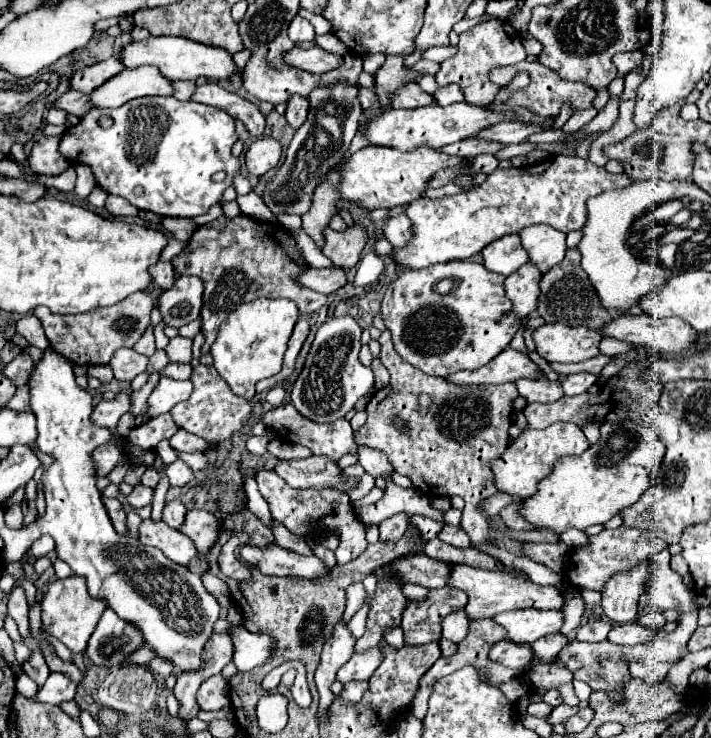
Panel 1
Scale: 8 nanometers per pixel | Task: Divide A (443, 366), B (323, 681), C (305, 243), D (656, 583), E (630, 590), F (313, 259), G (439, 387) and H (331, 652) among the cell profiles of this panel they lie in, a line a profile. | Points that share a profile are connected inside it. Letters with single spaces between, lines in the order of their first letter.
A
B H
C F
D
E
G

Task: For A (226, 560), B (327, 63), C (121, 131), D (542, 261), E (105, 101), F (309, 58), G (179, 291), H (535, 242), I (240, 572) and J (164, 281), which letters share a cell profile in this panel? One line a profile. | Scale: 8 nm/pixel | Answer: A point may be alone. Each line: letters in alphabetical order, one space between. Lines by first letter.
A I
B F
C
D H
E
G
J

